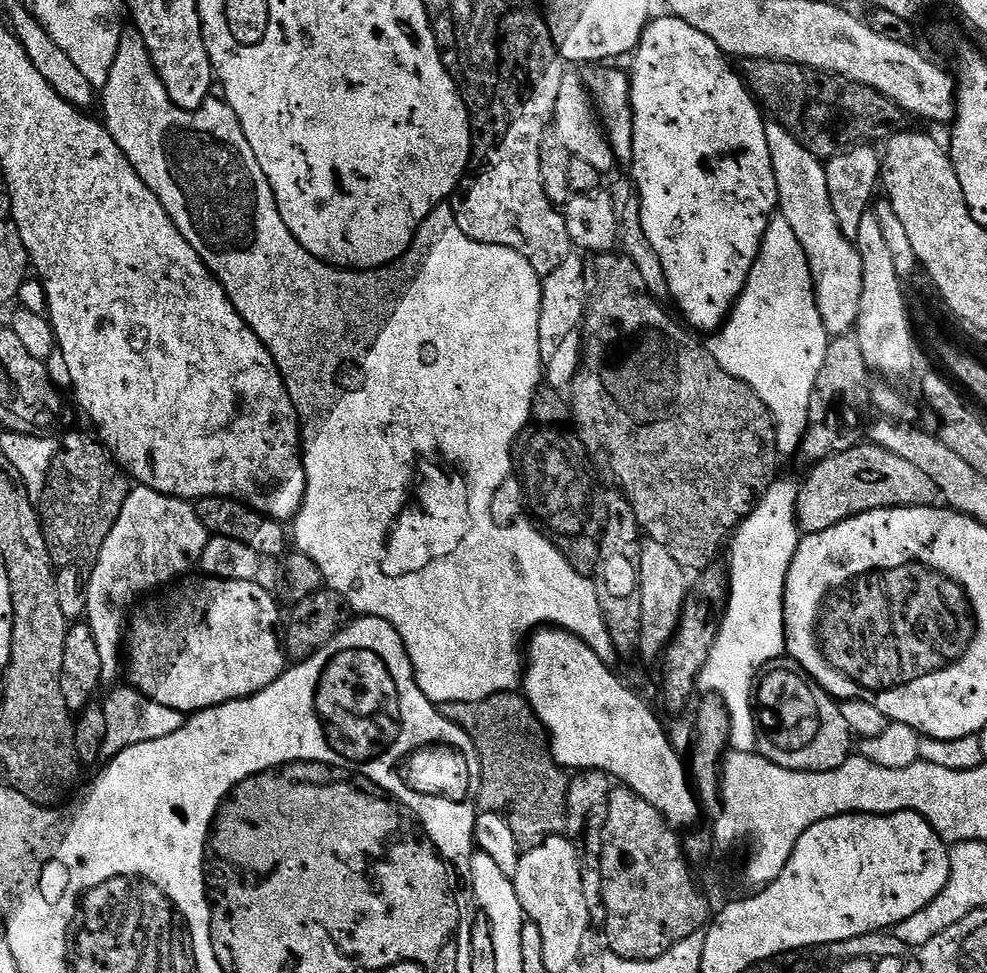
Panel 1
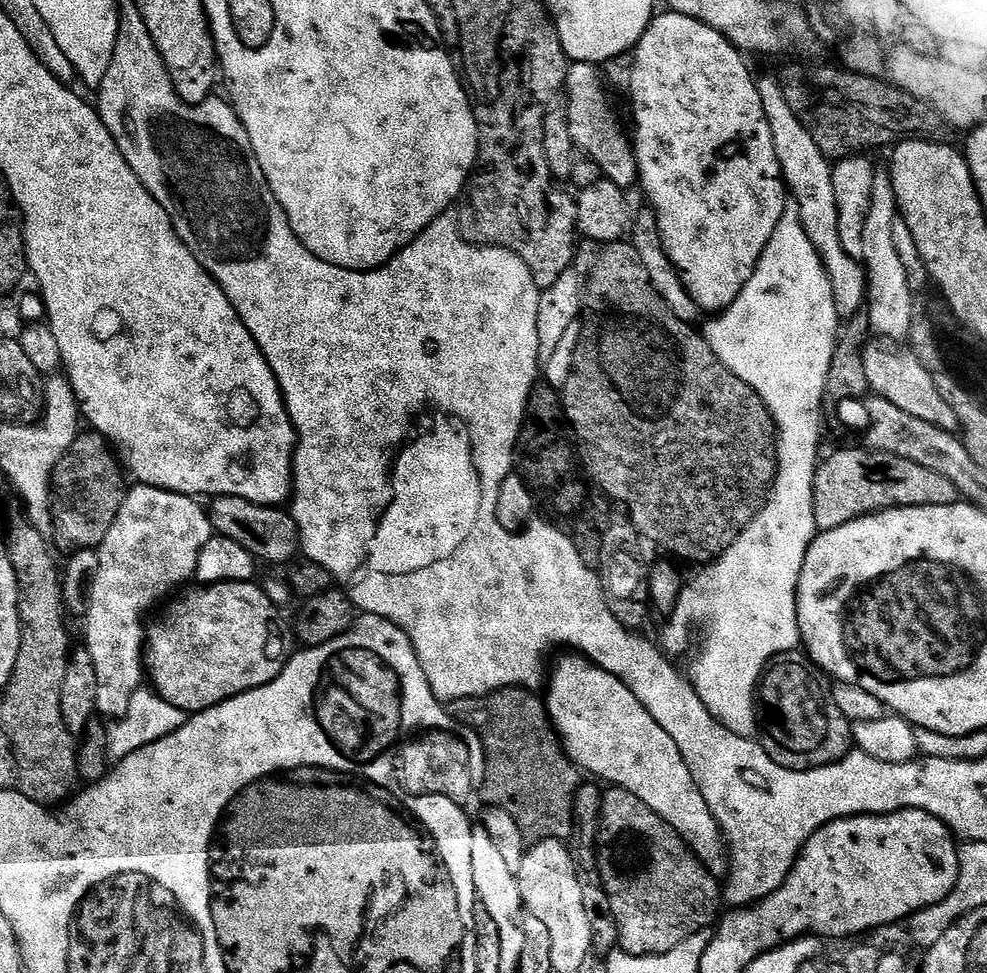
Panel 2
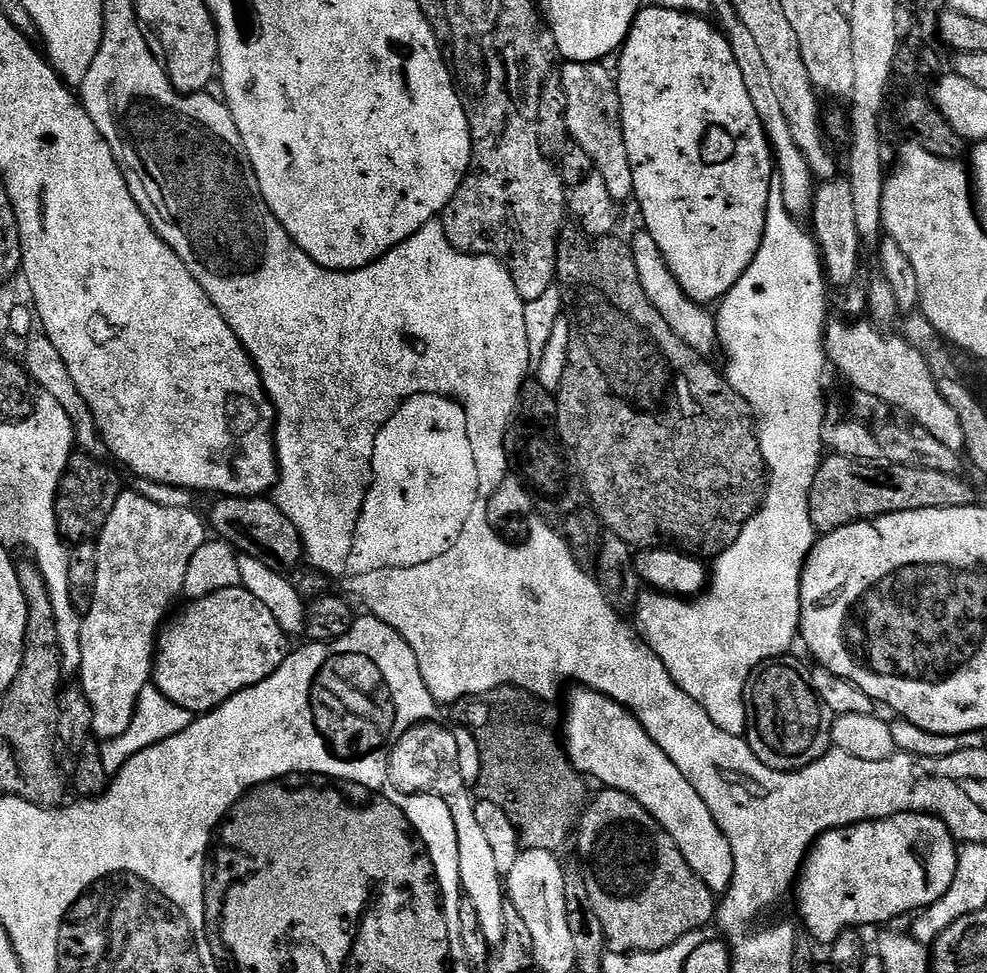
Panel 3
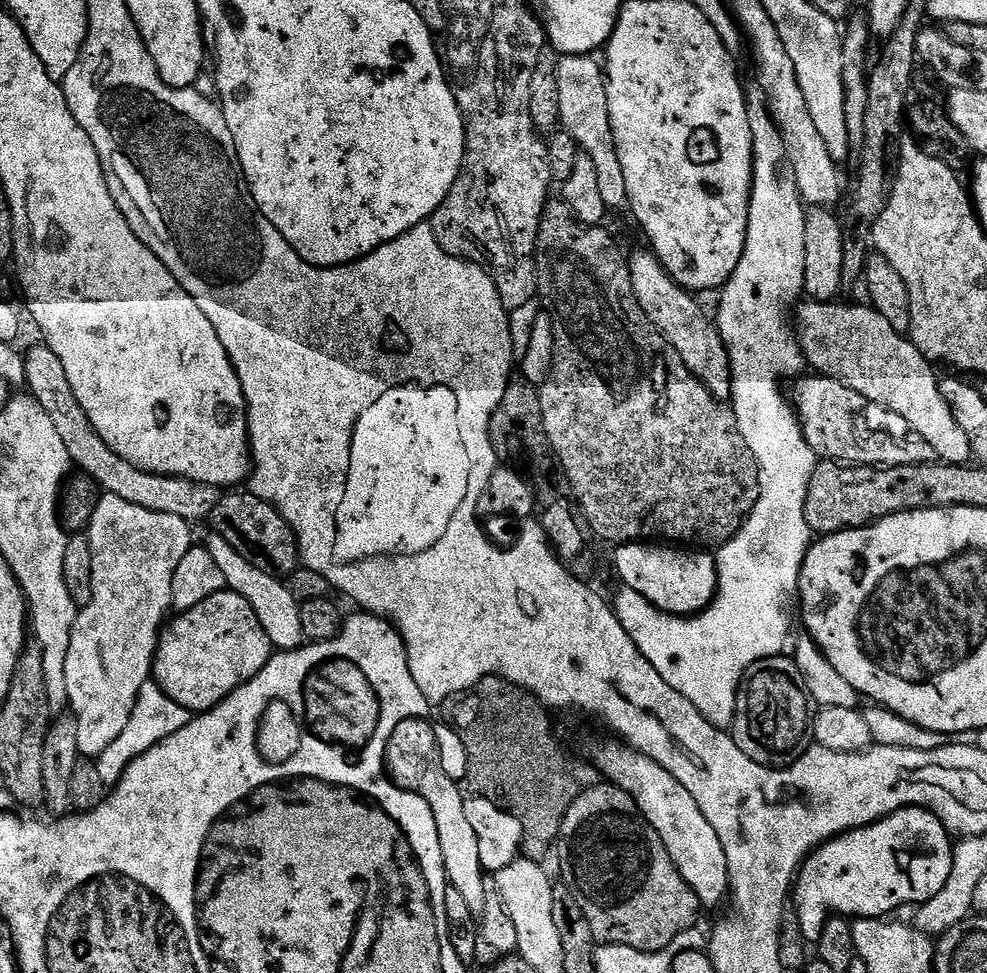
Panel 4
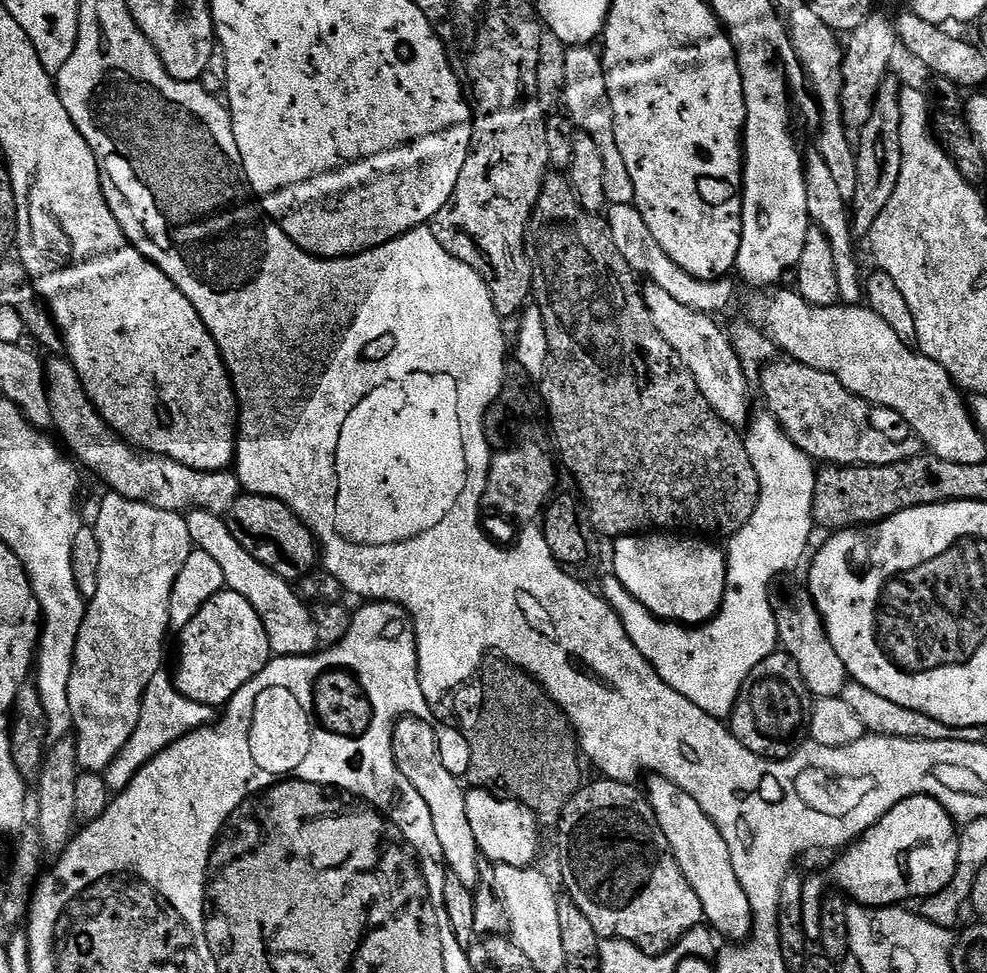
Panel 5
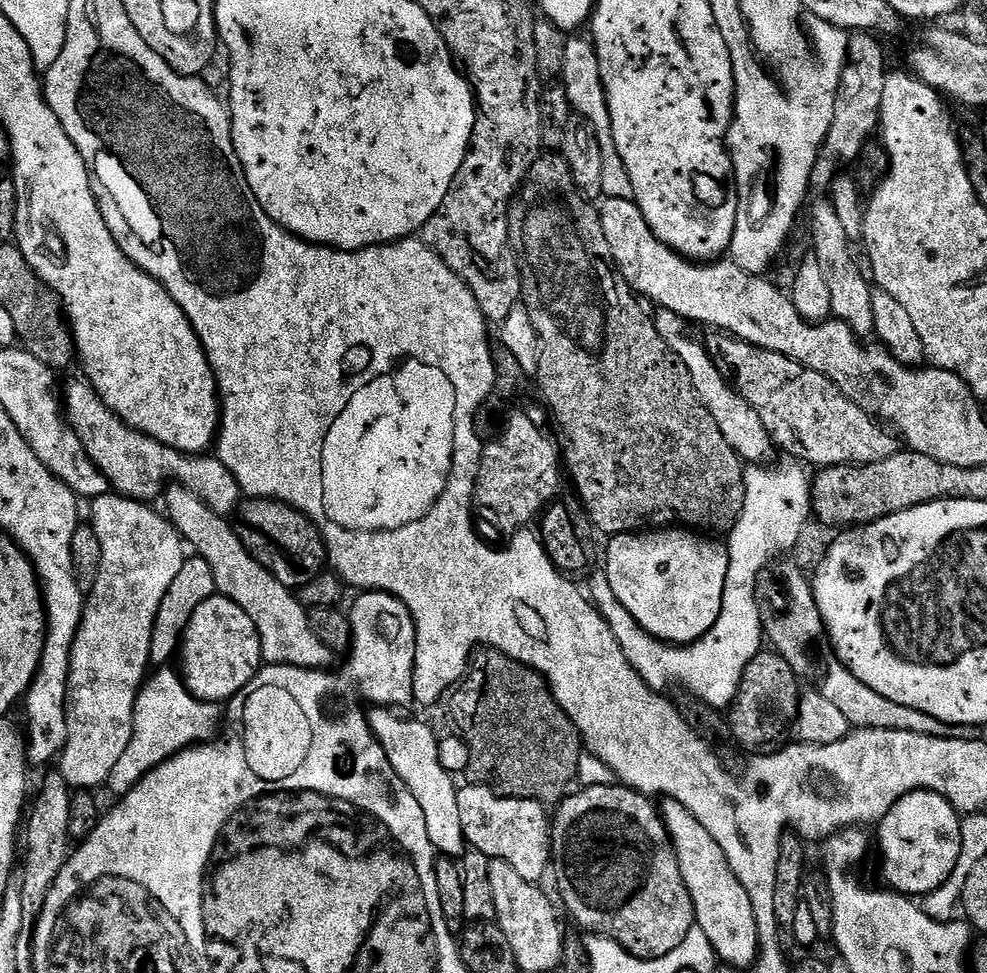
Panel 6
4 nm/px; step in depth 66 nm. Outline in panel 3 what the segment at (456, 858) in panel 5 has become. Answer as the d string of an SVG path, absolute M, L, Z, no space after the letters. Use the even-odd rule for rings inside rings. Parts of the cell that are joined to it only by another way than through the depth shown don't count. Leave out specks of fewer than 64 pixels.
M461 786L445 795L447 808L454 818L455 830L458 834L459 844L459 872L461 889L472 904L472 908L478 920L479 933L485 943L491 949L499 949L506 936L505 909L506 894L502 881L502 873L495 861L494 852L490 848L490 842L478 824L475 810L475 801L472 800L467 787Z

